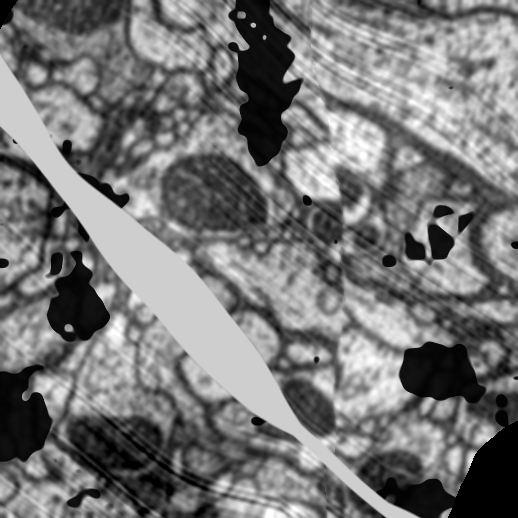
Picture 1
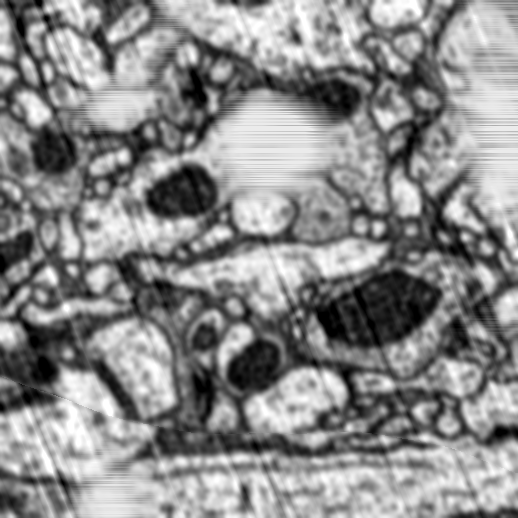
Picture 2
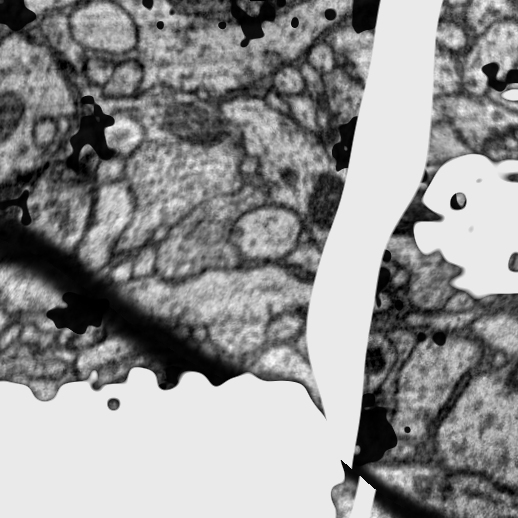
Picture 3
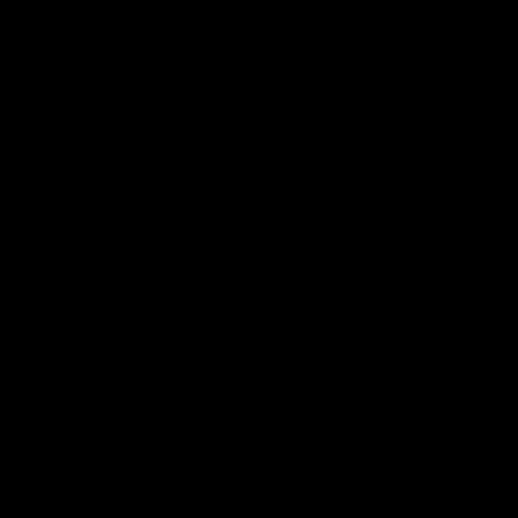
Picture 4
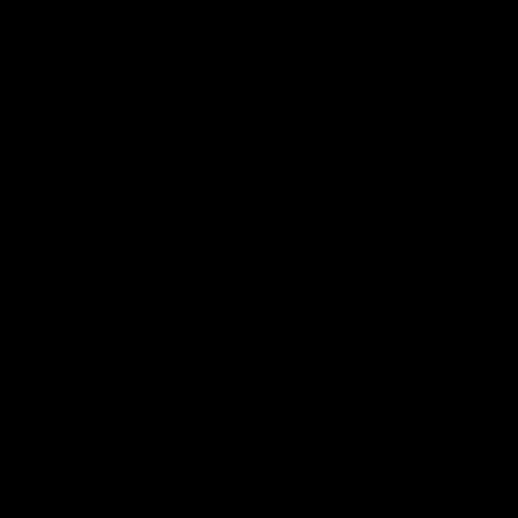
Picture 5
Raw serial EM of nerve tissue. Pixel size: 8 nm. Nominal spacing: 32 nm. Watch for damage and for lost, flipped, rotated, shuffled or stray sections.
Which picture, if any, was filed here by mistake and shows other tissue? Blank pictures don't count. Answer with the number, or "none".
none

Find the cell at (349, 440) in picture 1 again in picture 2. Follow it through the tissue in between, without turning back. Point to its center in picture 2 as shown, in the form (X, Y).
(105, 165)

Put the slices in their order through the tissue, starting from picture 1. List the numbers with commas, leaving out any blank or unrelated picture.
1, 2, 3

